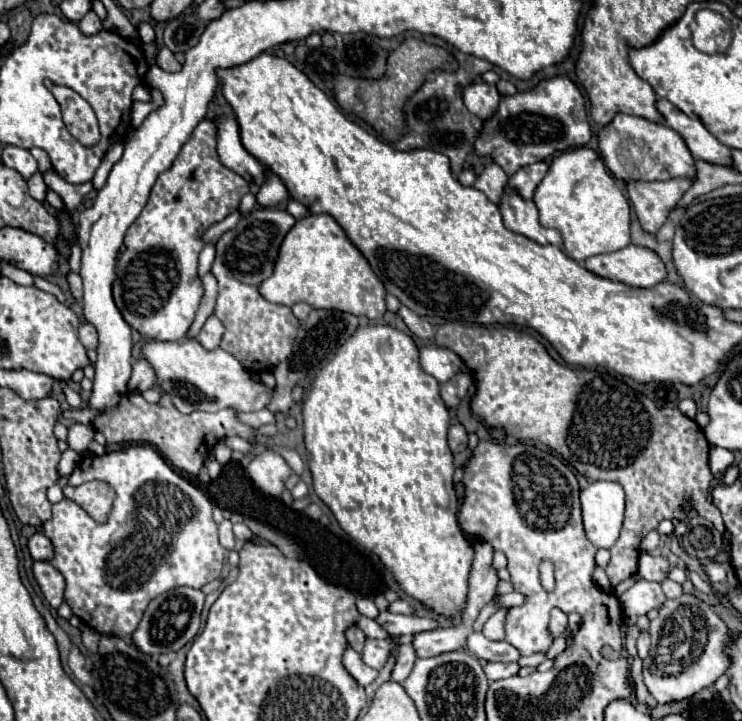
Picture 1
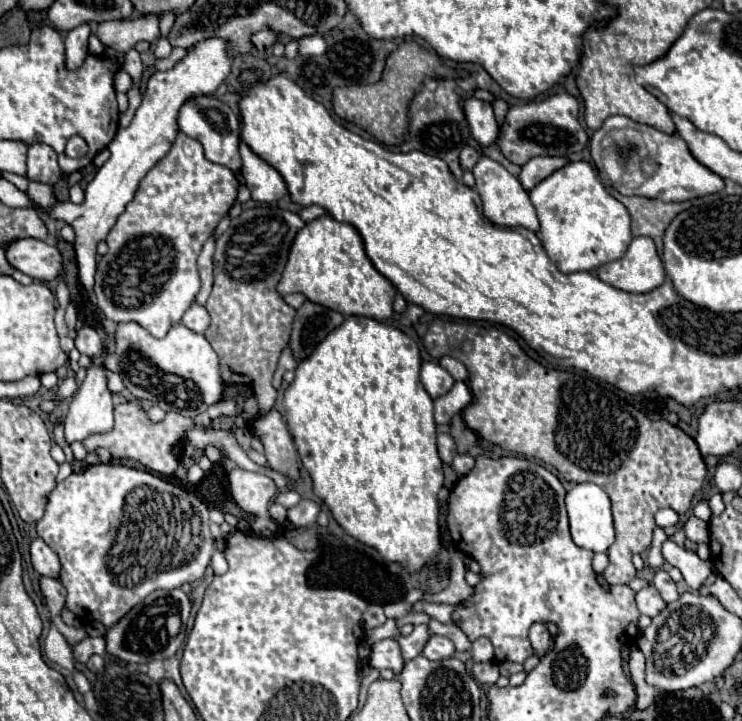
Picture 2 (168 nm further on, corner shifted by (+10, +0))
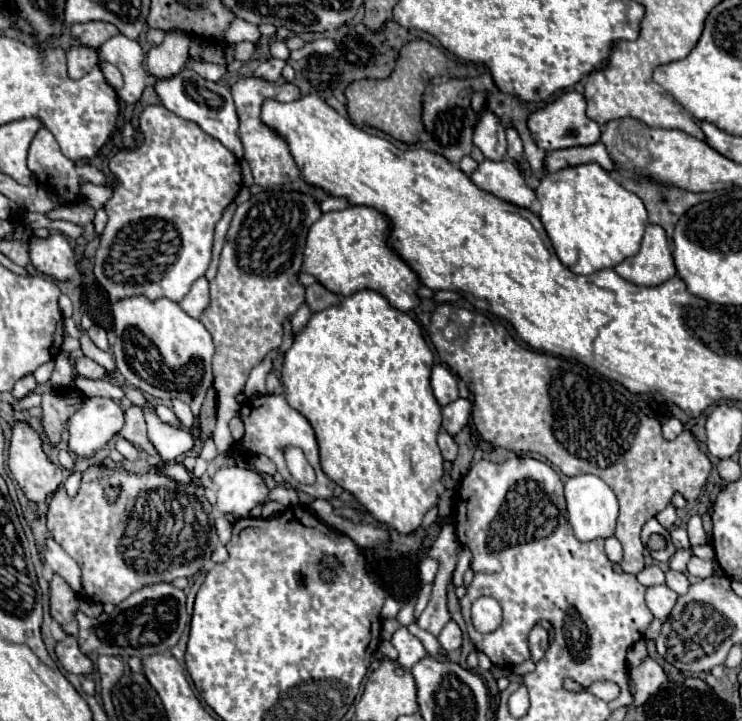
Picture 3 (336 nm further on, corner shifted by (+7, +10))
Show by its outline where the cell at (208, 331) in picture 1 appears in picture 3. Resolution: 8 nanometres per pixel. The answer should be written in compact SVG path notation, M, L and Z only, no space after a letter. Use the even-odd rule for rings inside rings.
M200 277L192 289L188 291L188 295L180 301L180 307L194 319L200 319L202 313L208 309L210 305L210 293L208 293L208 281L204 277Z

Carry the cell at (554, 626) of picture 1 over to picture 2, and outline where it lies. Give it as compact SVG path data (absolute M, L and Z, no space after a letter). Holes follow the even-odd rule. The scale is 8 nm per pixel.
M533 623L533 627L529 629L529 641L533 645L533 653L537 657L543 657L551 643L551 635L549 635L545 623Z

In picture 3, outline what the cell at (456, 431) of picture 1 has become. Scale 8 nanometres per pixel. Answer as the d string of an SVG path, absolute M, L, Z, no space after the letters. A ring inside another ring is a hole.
M444 429L438 433L438 447L440 447L440 451L442 451L444 459L448 459L448 461L454 461L454 459L456 459L458 445L456 445L454 437L452 437L450 433L446 433Z

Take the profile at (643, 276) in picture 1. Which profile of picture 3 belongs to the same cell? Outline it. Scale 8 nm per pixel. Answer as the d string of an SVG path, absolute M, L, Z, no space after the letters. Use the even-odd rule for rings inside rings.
M646 225L640 251L614 267L614 271L634 285L660 285L676 275L668 239L660 225Z

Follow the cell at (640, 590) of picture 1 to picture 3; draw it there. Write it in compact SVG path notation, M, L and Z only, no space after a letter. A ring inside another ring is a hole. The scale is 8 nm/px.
M654 585L646 589L646 605L652 611L652 615L660 621L664 621L664 617L668 617L672 605L676 603L676 593L672 589L668 589L666 585Z

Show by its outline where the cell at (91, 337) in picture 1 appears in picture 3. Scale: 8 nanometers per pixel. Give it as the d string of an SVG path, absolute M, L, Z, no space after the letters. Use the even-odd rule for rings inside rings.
M90 327L88 335L96 347L100 347L102 351L108 351L108 339L106 339L106 331L102 327Z

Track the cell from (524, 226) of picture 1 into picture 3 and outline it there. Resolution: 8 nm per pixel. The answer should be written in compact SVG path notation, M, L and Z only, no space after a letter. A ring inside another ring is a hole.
M484 159L482 163L478 163L476 171L470 177L486 193L492 193L494 197L516 207L530 209L532 201L536 199L536 193L526 185L520 169L510 159L502 161Z

